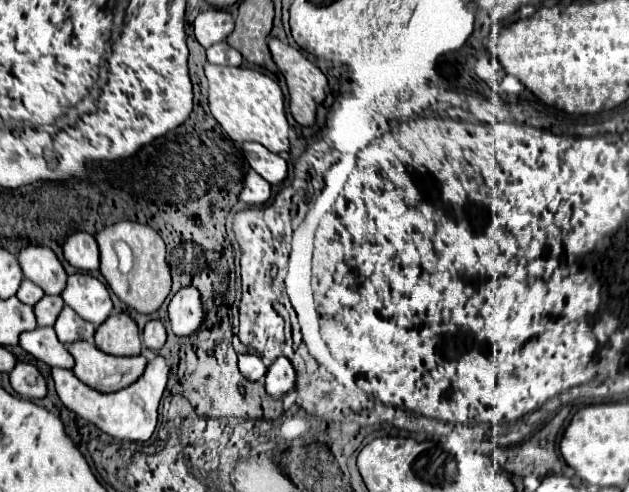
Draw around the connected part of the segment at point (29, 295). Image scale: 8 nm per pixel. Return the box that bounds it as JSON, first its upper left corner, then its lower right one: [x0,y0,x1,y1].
[16,280,44,306]

